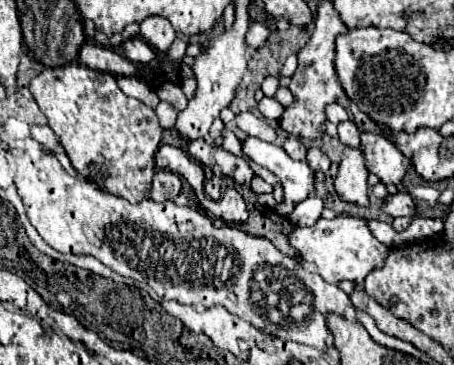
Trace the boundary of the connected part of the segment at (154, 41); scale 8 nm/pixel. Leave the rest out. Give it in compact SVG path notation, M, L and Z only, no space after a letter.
M148 16L140 24L140 36L156 52L168 52L168 48L172 46L172 42L176 38L176 32L174 32L170 20L166 20L162 16Z

